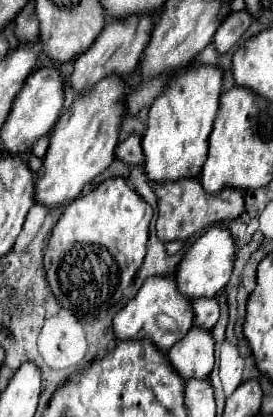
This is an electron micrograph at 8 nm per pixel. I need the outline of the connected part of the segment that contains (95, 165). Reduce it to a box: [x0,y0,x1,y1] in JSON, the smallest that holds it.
[35,77,125,209]

